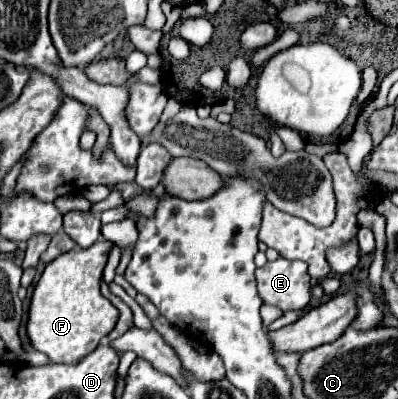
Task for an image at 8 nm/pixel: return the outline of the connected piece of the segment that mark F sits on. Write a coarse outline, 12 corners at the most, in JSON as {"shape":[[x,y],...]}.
{"shape":[[112,244],[46,264],[26,334],[76,364],[114,328],[100,294]]}

